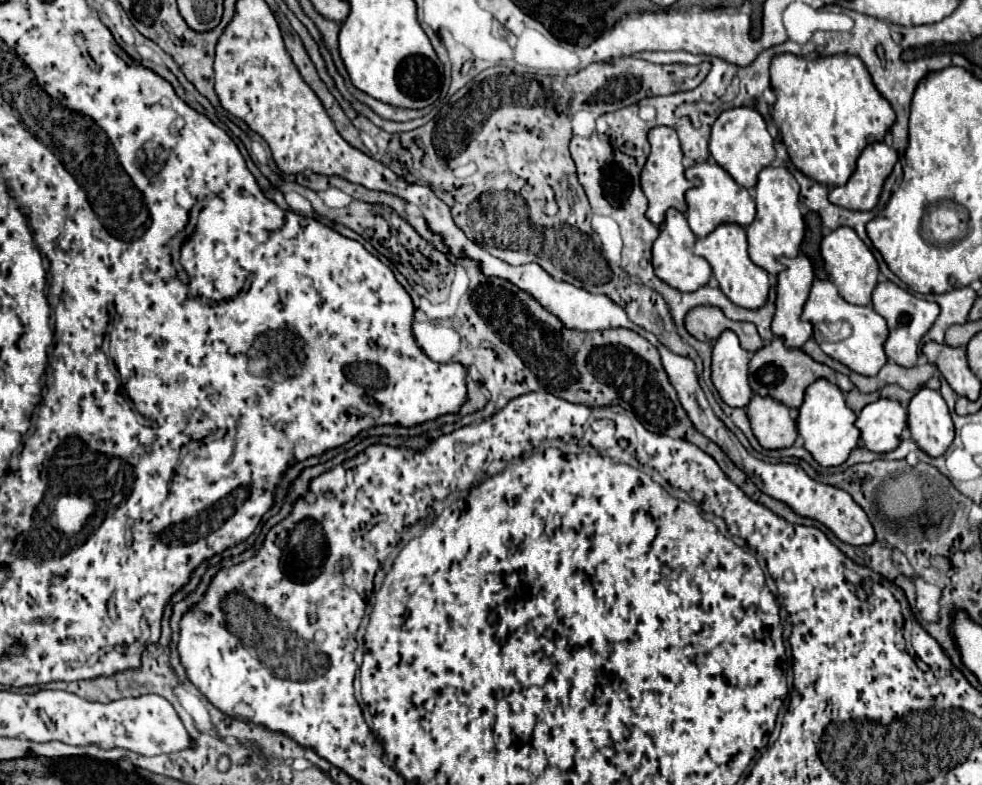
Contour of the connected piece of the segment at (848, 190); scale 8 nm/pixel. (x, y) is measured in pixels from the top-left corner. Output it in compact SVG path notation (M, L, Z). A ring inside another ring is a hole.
M873 143L857 159L857 169L843 187L833 187L829 191L829 201L833 205L871 211L879 203L879 195L885 179L897 163L897 151L885 143Z

